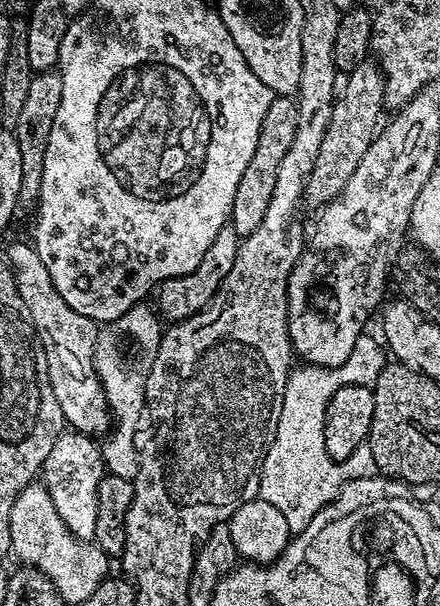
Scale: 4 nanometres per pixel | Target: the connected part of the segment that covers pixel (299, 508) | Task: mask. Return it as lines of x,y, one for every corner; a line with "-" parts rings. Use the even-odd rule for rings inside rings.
363,335
356,339
356,345
352,347
352,355
344,359
344,363
333,367
323,367
321,365
303,364
302,369
297,367
289,370
286,378
286,386
282,392
282,403
278,407
278,426
274,428
274,437
270,441
270,446
266,452
266,458
262,464
262,478
258,488
261,500
272,503
284,519
288,519
288,527
291,531
302,531
306,525
334,496
341,494
351,481
358,481
361,477
373,477
378,473
376,459
372,459
369,451
359,451
348,455
348,459
343,461
333,461
324,448
324,419
326,418
326,404
332,399
332,395
341,385
369,385
373,386
378,380
378,375
383,367
388,363
387,354
380,344
377,336
369,337

